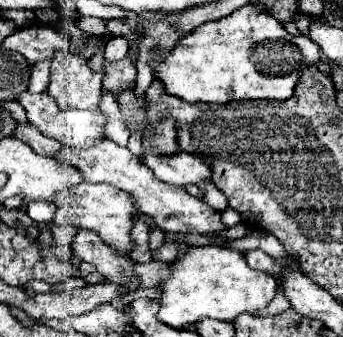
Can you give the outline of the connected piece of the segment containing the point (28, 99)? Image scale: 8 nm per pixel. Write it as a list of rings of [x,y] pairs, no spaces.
[[[22,92],[18,96],[18,102],[24,106],[26,110],[26,116],[28,120],[48,138],[54,138],[66,146],[94,146],[94,142],[100,142],[104,138],[104,122],[106,122],[106,116],[100,112],[100,114],[92,114],[92,110],[60,110],[56,100],[46,94],[46,92],[40,92],[40,94],[32,94],[32,92]]]

